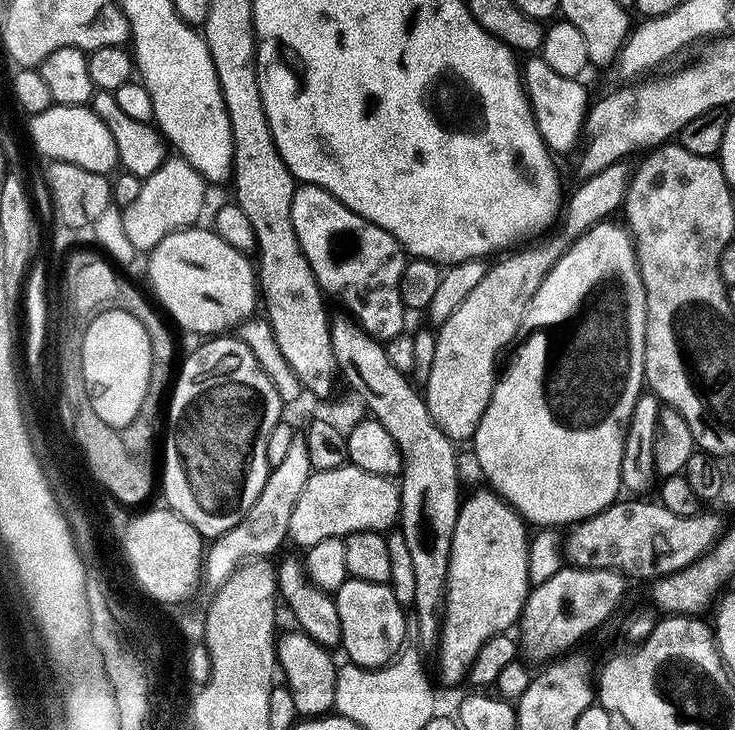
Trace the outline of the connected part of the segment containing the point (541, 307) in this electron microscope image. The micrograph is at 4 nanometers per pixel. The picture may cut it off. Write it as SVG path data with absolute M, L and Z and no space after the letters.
M605 222L590 229L566 255L560 259L558 266L550 270L546 282L534 294L528 312L524 316L524 324L520 327L520 349L512 360L512 369L501 375L496 382L490 406L482 418L476 431L474 447L476 460L489 480L491 491L504 499L529 525L536 528L564 530L567 524L577 526L585 520L602 514L621 499L620 492L624 488L622 478L622 458L625 456L628 427L634 418L634 406L646 392L644 367L646 366L646 330L648 329L648 303L646 302L646 286L642 282L642 274L636 257L636 242L632 233L623 223Z

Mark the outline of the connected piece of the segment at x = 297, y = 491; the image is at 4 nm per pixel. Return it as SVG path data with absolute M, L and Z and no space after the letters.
M302 434L295 435L293 442L284 454L280 465L273 467L273 472L268 476L262 497L248 512L243 522L234 530L219 537L209 547L205 557L205 581L218 590L240 567L254 560L271 559L284 544L289 541L290 519L293 518L294 507L297 506L306 483L312 476L312 463L310 452L306 447L306 440Z

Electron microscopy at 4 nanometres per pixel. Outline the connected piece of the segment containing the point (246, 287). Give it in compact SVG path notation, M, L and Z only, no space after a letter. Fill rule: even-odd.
M204 226L185 228L182 232L175 232L162 242L147 257L148 260L148 280L152 283L152 288L156 291L156 296L160 299L159 307L163 309L169 317L173 316L182 327L188 332L193 332L200 338L220 338L231 328L239 326L243 320L248 320L258 308L258 272L245 253L234 250L227 242L222 242L214 230L208 232Z

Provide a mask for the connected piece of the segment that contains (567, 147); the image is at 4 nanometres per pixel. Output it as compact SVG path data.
M532 58L522 68L524 89L528 92L528 100L532 103L532 113L536 119L538 130L553 153L575 153L581 147L582 137L586 132L586 121L590 111L588 92L580 80L562 78L562 74L550 70L542 58Z

